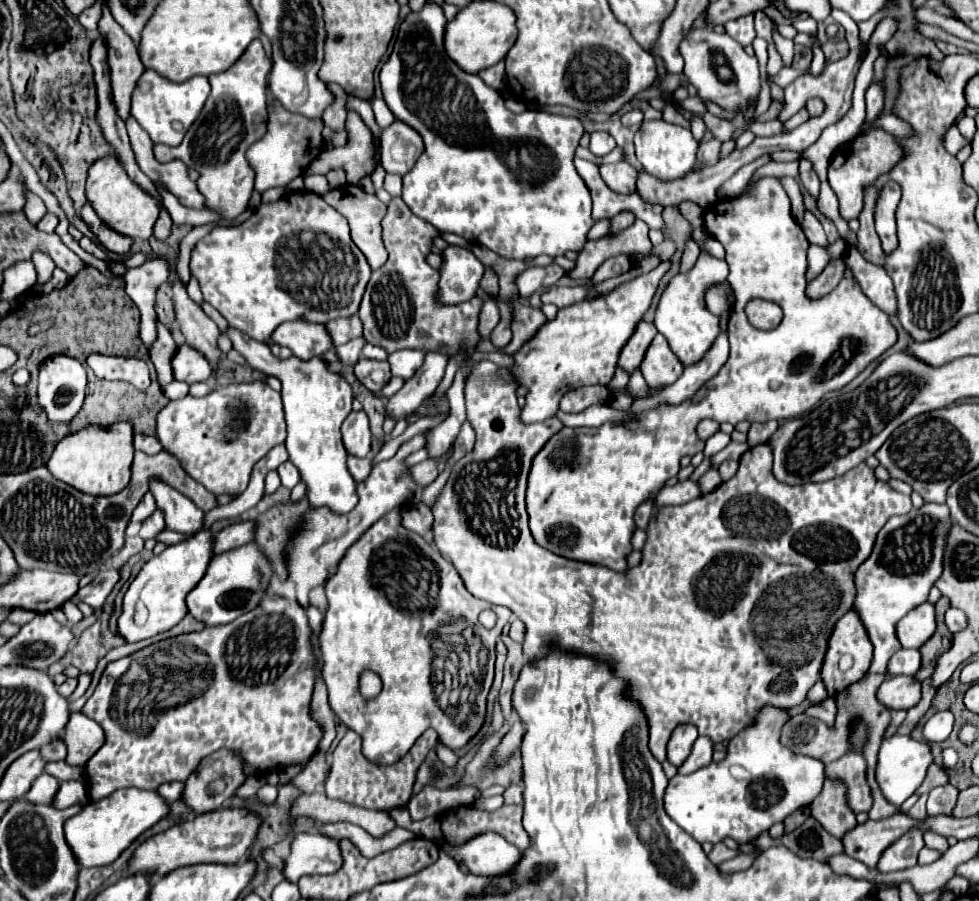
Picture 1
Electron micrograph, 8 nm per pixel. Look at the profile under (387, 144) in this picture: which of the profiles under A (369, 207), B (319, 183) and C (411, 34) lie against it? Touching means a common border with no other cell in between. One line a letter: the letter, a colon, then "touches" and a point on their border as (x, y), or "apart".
A: apart
B: apart
C: touches (420, 136)

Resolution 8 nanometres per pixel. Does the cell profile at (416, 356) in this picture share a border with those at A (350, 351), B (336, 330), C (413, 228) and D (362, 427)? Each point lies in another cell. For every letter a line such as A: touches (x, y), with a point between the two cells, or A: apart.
A: apart
B: apart
C: touches (408, 348)
D: apart

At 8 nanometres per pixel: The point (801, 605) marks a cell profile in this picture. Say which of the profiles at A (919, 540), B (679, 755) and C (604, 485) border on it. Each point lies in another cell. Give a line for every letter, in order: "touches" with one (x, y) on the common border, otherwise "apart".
A: touches (871, 552)
B: touches (674, 729)
C: touches (530, 528)

